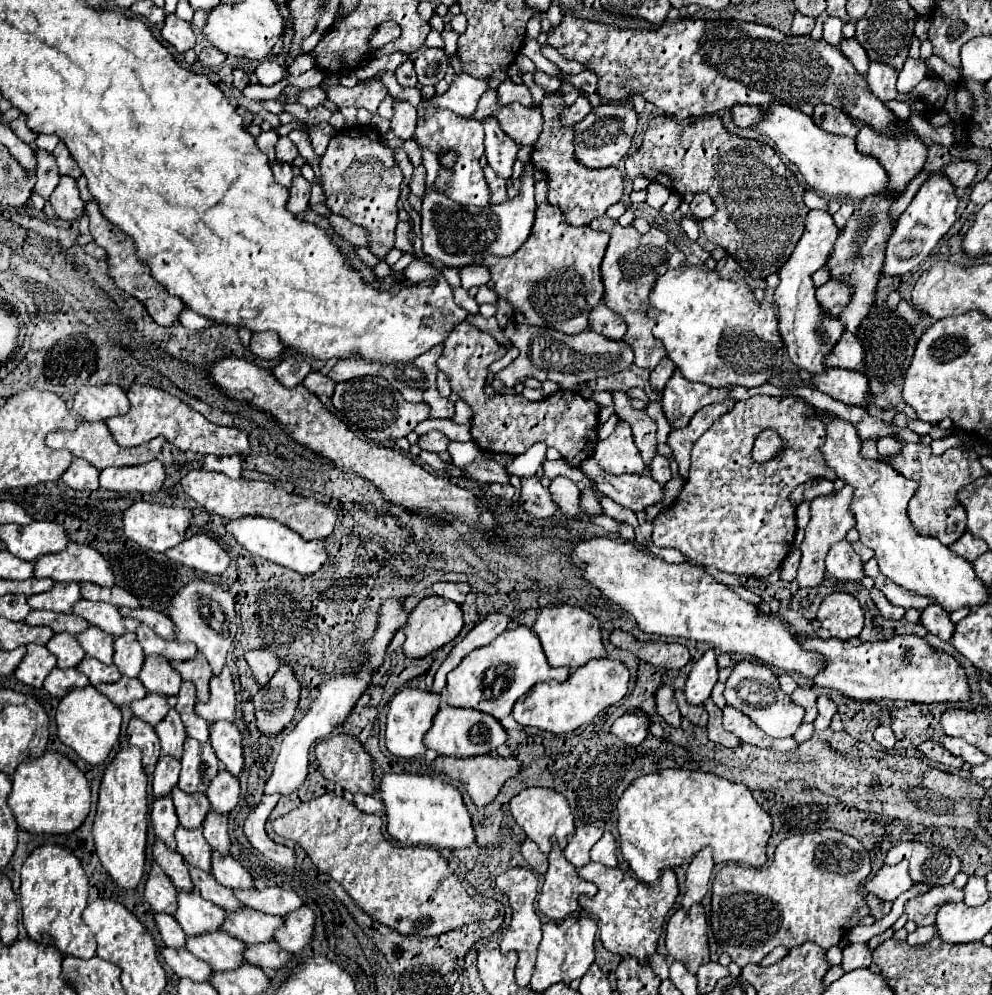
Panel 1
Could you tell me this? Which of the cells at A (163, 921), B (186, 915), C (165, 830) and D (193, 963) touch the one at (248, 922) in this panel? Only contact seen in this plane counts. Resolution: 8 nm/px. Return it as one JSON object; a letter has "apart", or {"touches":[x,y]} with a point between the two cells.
{"A":"apart","B":{"touches":[224,921]},"C":"apart","D":"apart"}

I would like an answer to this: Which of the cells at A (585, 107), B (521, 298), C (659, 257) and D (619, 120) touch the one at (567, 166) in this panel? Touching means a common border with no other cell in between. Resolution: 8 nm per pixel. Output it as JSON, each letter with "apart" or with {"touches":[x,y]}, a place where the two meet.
{"A":{"touches":[561,119]},"B":{"touches":[561,209]},"C":{"touches":[596,217]},"D":{"touches":[580,161]}}

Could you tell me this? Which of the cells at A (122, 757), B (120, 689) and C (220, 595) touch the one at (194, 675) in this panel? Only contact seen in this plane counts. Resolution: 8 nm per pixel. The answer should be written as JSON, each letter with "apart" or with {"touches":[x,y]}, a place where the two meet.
{"A":"apart","B":"apart","C":{"touches":[206,660]}}

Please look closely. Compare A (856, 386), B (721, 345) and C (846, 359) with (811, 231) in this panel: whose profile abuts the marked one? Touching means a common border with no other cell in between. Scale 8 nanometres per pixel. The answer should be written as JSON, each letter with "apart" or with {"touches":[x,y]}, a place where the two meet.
{"A":{"touches":[821,372]},"B":{"touches":[779,330]},"C":{"touches":[833,349]}}

